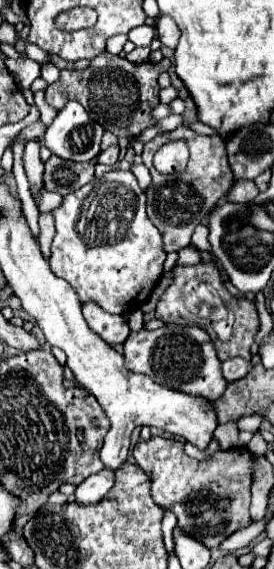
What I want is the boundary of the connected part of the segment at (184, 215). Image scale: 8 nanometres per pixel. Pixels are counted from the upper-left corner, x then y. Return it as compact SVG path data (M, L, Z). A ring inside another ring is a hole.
M182 125L182 127L174 129L172 135L168 135L168 137L158 135L152 141L144 143L142 159L152 175L152 185L146 191L148 217L152 219L152 223L156 223L156 227L160 227L160 231L164 235L164 249L180 251L190 245L194 227L212 211L212 207L228 193L228 189L234 183L234 175L232 175L232 169L230 169L228 157L226 157L226 143L220 135L212 135L212 137L196 135L192 129ZM182 137L188 141L190 159L188 159L186 171L182 173L184 183L178 183L176 175L162 175L160 171L156 171L156 167L152 165L152 157L154 157L154 149L158 149L162 143L166 143L168 139L182 139Z

